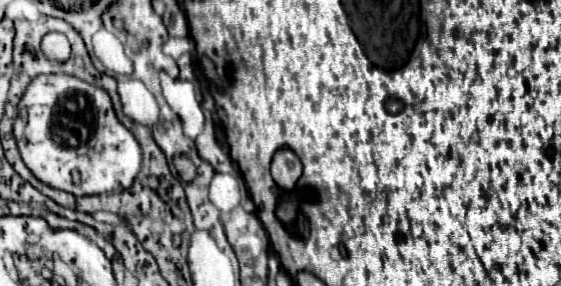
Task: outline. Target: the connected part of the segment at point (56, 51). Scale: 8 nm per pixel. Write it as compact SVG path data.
M64 33L44 35L42 51L50 61L68 61L70 59L70 43Z

